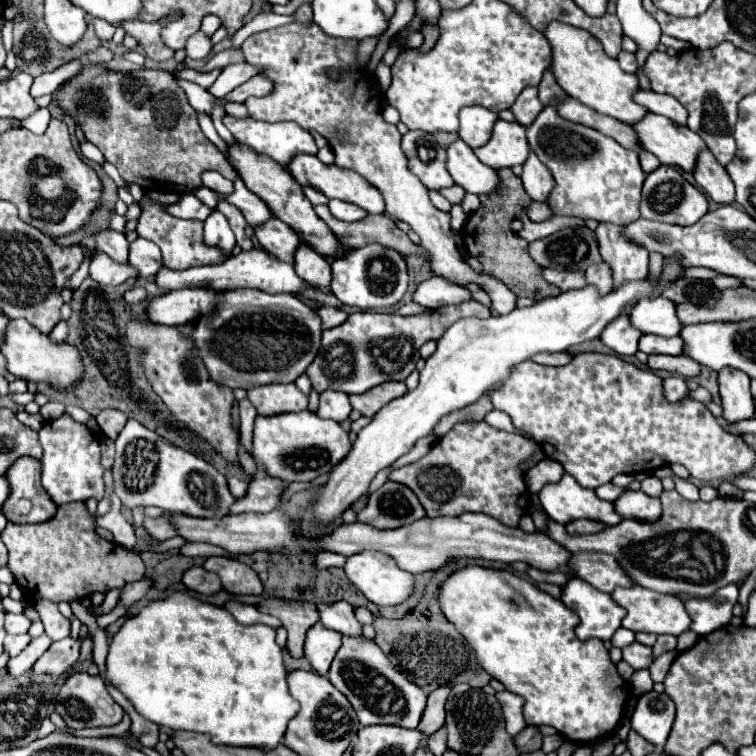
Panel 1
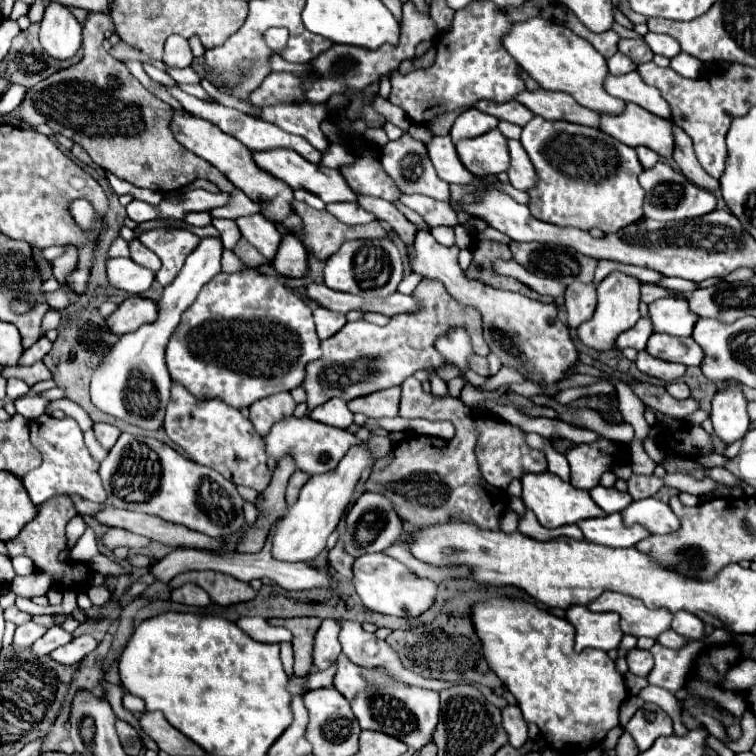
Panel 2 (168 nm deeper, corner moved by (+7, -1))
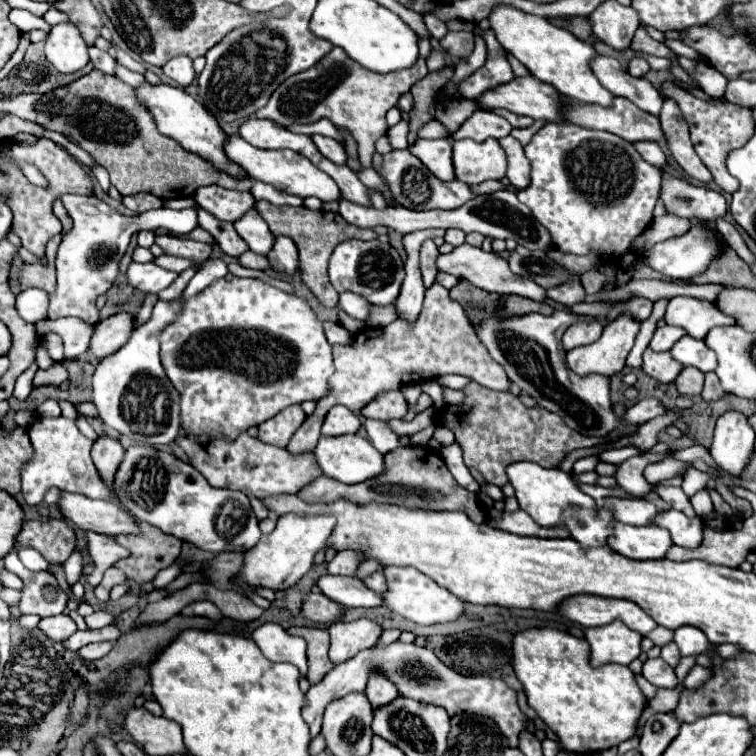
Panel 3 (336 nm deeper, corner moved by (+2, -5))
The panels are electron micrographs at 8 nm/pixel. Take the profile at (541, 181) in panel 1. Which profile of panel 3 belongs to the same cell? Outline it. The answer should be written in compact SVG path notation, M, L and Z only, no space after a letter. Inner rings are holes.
M503 137L499 139L499 145L503 147L507 155L507 179L515 189L525 189L529 185L529 159L523 153L523 145L515 137Z

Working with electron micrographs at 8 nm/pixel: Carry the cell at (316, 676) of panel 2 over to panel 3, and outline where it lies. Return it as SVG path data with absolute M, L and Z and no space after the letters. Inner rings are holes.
M395 641L391 645L375 645L371 649L359 651L349 661L335 665L333 671L327 673L321 683L311 685L311 689L305 695L307 707L303 709L303 719L311 721L311 737L315 737L321 731L321 717L323 717L325 707L331 701L345 697L347 693L365 691L367 679L371 677L373 671L383 673L393 685L397 685L401 697L411 697L415 701L445 707L449 717L467 713L467 715L493 719L499 731L509 739L509 747L517 747L519 733L527 729L529 719L527 715L521 713L517 705L517 693L503 679L495 679L487 675L461 675L455 669L447 667L431 649L419 647L413 643Z

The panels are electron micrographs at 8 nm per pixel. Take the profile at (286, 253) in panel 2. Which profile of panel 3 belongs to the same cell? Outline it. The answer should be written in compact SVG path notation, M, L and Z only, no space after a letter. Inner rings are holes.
M275 237L273 249L267 253L273 271L293 275L297 271L297 247L289 237Z

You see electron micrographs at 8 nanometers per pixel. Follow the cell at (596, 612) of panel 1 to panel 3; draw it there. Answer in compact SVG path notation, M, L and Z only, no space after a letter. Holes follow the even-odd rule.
M621 621L601 629L585 629L585 637L591 645L591 665L629 665L641 655L643 635L621 625Z

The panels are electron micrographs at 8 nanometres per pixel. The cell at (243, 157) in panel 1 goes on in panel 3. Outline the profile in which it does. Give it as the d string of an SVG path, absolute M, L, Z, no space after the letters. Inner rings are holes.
M143 83L141 87L135 89L135 95L137 95L139 103L143 107L147 107L147 111L153 115L153 119L157 123L157 129L163 135L179 141L187 151L197 153L199 157L211 161L217 169L227 171L229 175L235 175L235 177L245 177L247 175L247 173L241 173L241 169L237 169L237 165L233 165L231 161L225 161L223 143L225 143L227 135L219 127L217 119L195 97L185 93L185 89L175 87L175 85L151 85L151 83Z

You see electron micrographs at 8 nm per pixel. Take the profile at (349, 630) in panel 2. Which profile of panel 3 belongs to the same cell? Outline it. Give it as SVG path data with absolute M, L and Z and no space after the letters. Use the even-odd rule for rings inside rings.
M373 673L373 677L369 679L369 689L365 689L365 695L369 697L369 701L375 709L385 707L399 697L397 687L391 681L385 681L381 677L381 673Z

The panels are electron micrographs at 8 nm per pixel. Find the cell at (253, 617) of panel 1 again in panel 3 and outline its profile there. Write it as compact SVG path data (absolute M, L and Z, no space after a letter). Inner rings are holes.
M265 623L253 631L253 641L267 659L277 663L293 663L299 667L301 675L307 677L307 643L301 637L289 635L277 623Z

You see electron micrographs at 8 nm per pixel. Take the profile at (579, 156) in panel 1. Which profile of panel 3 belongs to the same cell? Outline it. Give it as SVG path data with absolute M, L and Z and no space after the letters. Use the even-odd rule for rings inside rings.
M561 121L541 127L525 145L525 155L531 161L531 183L517 191L517 197L549 231L553 247L561 253L595 251L603 263L613 263L631 251L633 239L651 223L661 173L635 151L633 143Z

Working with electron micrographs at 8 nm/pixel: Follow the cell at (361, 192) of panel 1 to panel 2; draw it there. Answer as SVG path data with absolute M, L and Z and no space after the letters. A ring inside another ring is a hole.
M270 149L270 151L258 151L252 153L254 161L258 167L262 167L264 171L268 171L270 175L282 179L284 183L288 183L292 189L306 189L314 195L318 195L324 203L344 203L344 201L356 201L356 193L352 193L350 185L346 183L346 179L342 177L342 173L338 169L328 169L324 165L316 165L306 161L302 155L298 155L292 149Z

